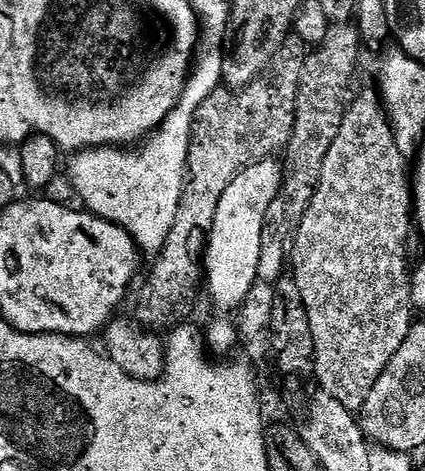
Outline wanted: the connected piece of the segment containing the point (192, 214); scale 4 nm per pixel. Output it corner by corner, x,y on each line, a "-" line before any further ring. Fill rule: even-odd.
282,68
279,72
267,70
247,88
234,91
219,86
196,110
196,118
192,122
192,134
188,146
188,162
186,163
186,184
182,188
180,206
176,210
176,222
172,230
168,230
168,238
164,242
161,253
153,257
154,269
138,296
137,323
143,329
153,330
158,334
166,334
185,325
193,314
193,304
198,300
198,287
204,284
204,249
208,243
208,233
216,218
216,210
220,206
220,198
228,186
248,166
259,164
261,160
273,157
286,148
293,136
293,120
296,114
297,83
290,78
290,72

